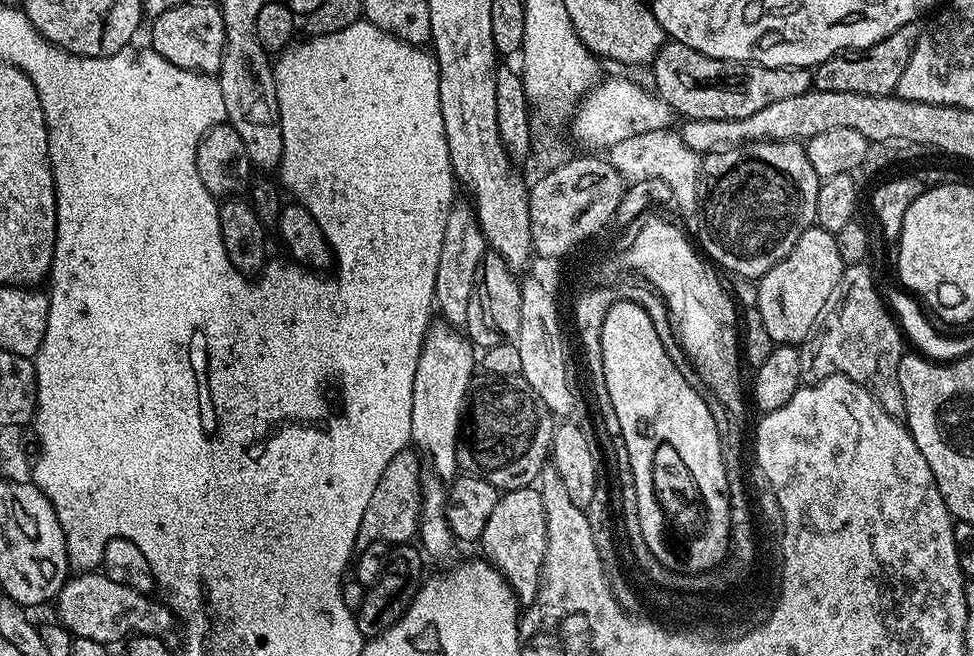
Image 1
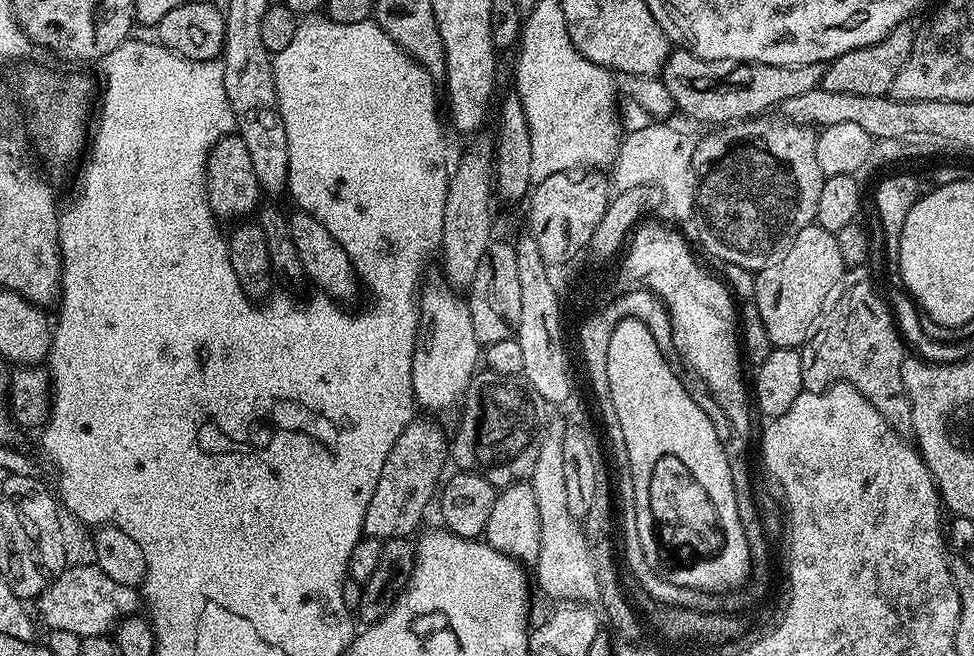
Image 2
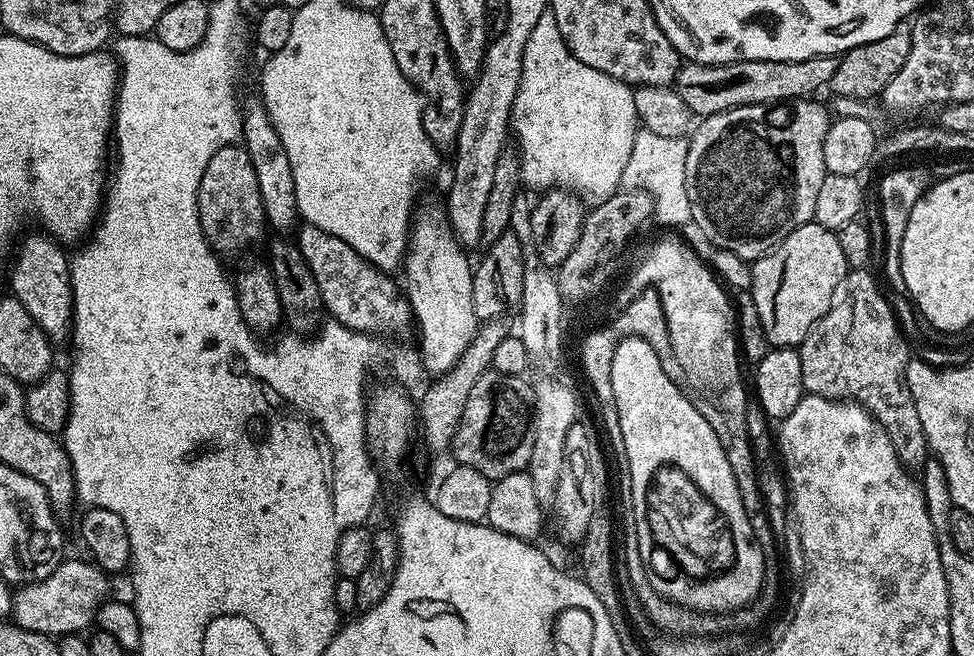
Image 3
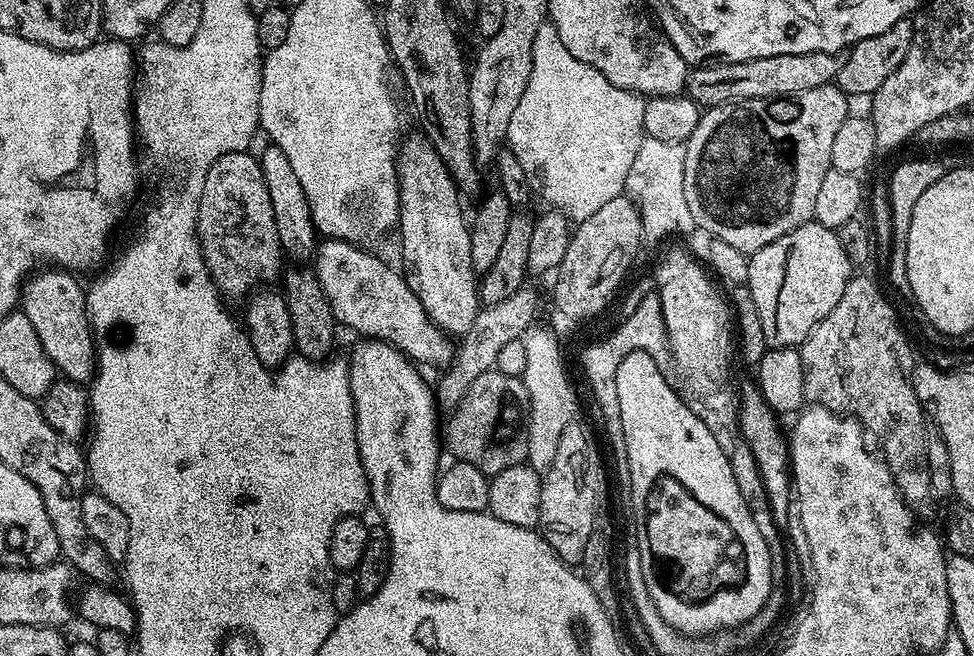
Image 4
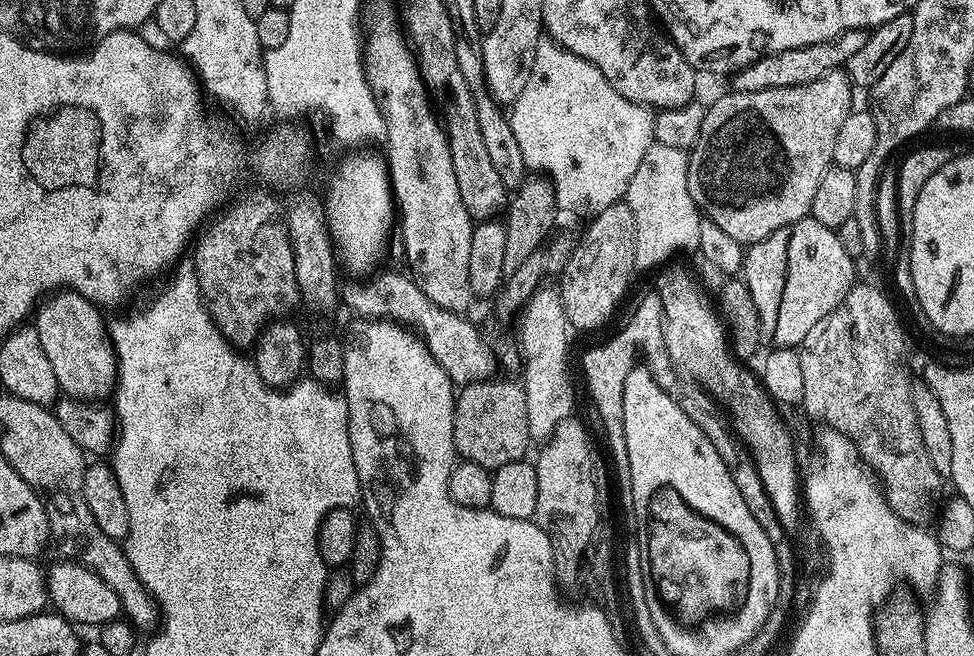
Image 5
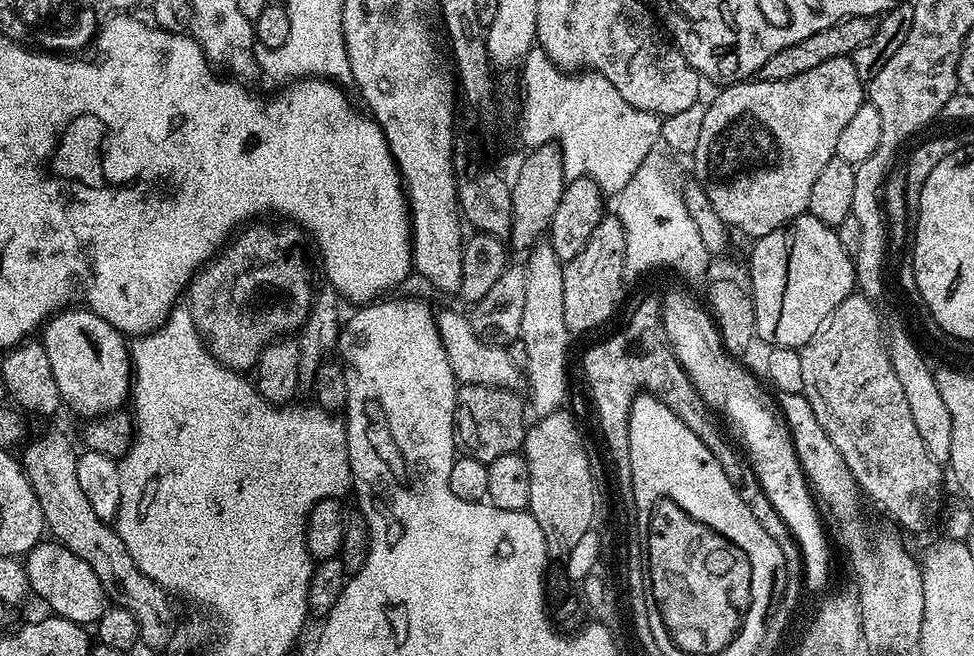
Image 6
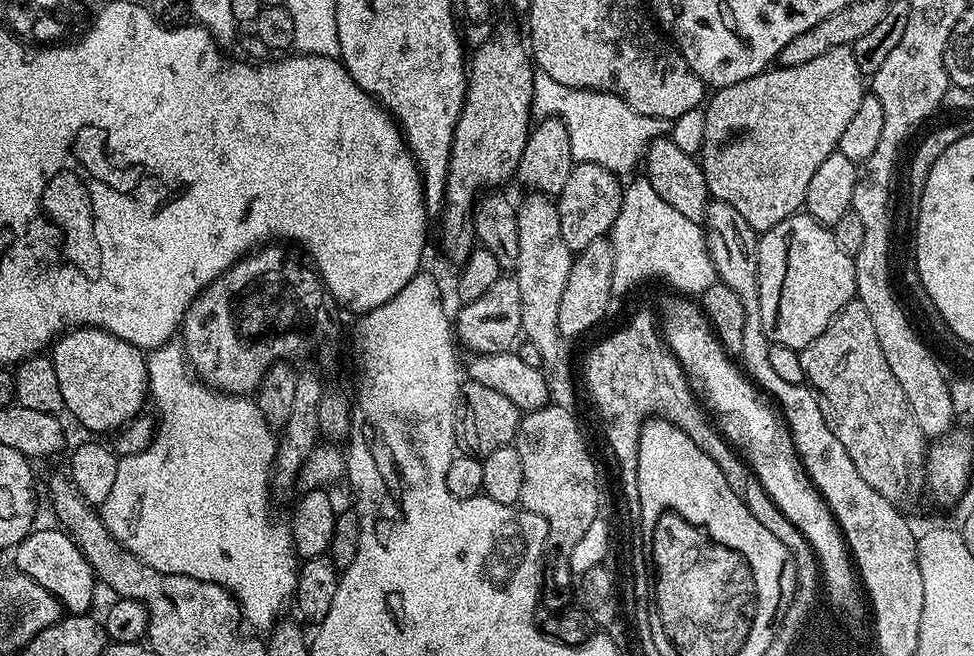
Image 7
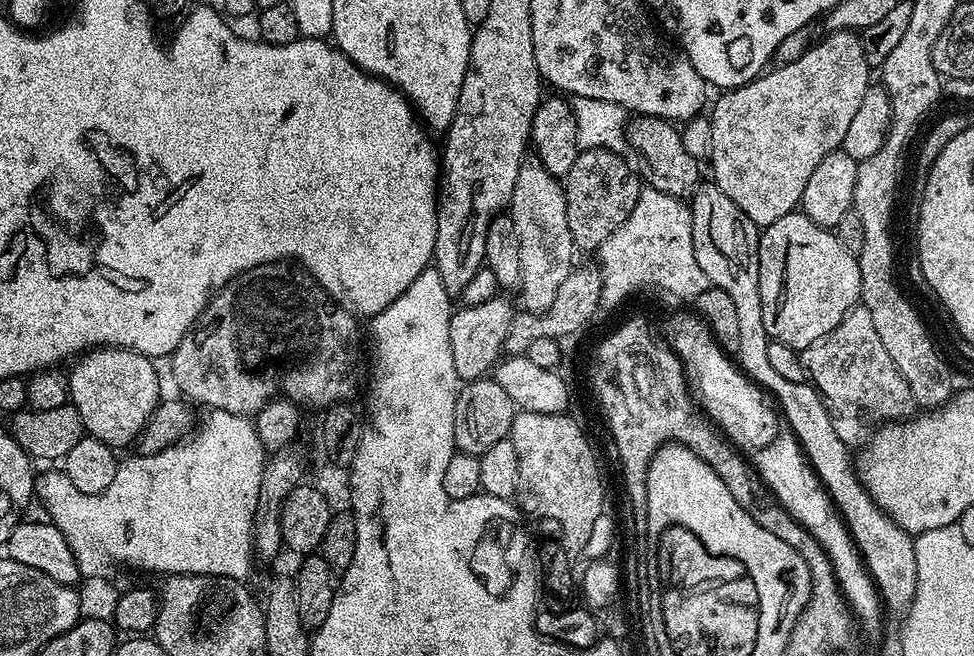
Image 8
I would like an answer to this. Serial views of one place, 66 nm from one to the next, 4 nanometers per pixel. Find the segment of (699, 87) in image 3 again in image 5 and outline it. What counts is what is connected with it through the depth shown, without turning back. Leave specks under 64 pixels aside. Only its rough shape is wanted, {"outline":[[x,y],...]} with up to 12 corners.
{"outline":[[868,32],[778,50],[731,77],[731,91],[806,86],[843,69]]}

